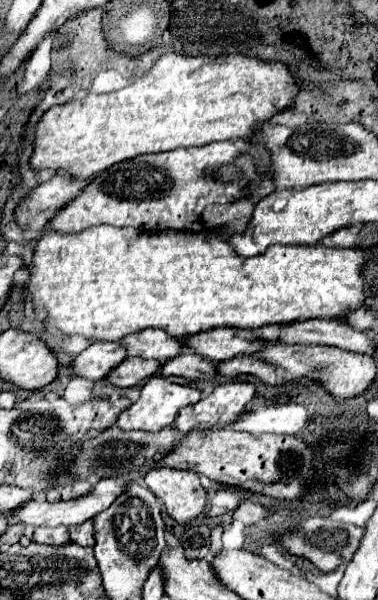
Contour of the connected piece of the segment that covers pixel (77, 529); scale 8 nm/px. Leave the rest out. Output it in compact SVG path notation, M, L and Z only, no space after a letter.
M86 521L84 525L74 525L70 529L70 537L74 543L78 545L88 545L88 547L94 547L96 539L94 539L94 525L92 521Z

